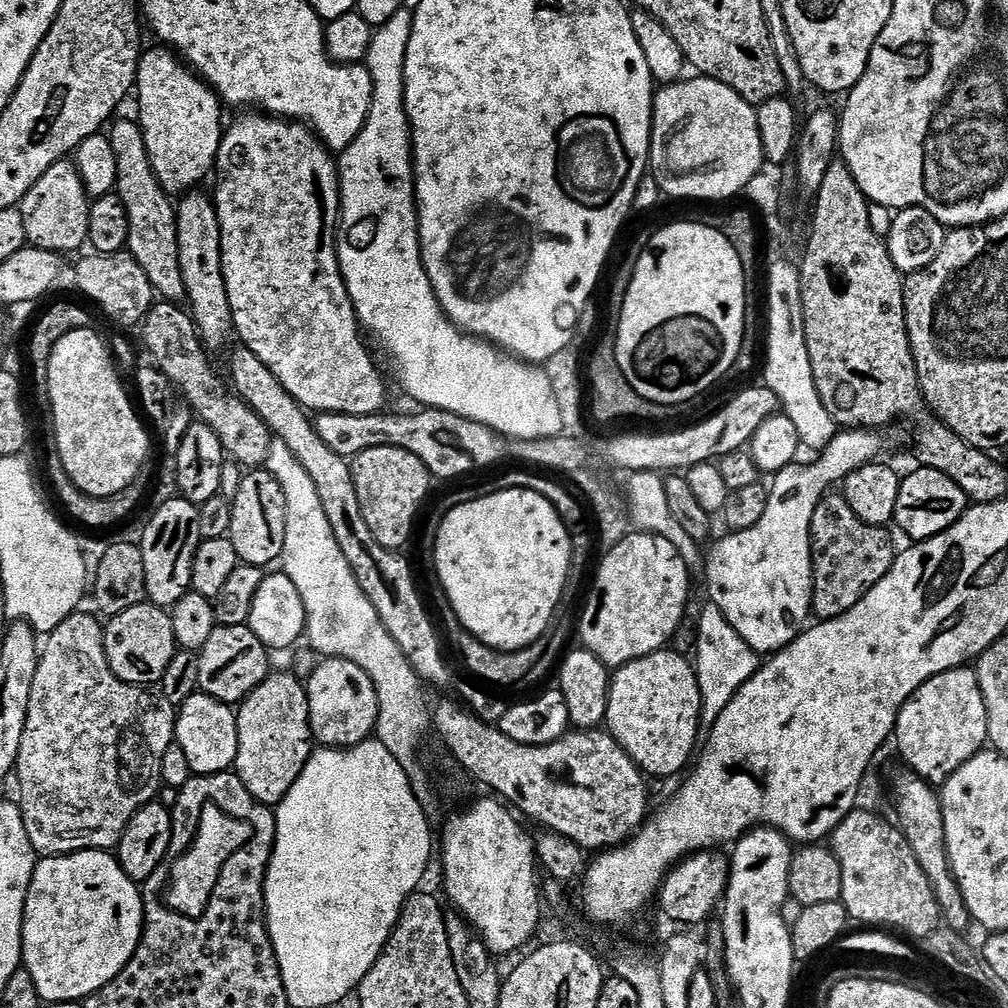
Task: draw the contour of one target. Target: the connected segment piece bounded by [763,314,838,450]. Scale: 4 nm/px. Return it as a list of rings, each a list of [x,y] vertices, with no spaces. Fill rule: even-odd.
[[[803,315],[772,316],[768,324],[772,327],[772,349],[768,352],[768,369],[764,372],[763,383],[780,399],[783,415],[794,422],[798,430],[798,438],[805,449],[823,450],[832,441],[838,431],[834,418],[830,418],[830,410],[822,406],[822,398],[818,394],[818,385],[814,382],[814,370],[810,366],[810,354],[806,346]]]

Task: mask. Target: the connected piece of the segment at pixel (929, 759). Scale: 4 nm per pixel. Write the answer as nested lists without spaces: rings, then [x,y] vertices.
[[[961,666],[951,668],[949,672],[938,674],[921,686],[900,708],[896,719],[894,744],[900,751],[900,756],[905,760],[907,767],[920,779],[925,780],[932,786],[939,785],[948,779],[954,770],[974,758],[989,743],[988,739],[988,711],[986,702],[982,698],[980,679],[971,667]]]

